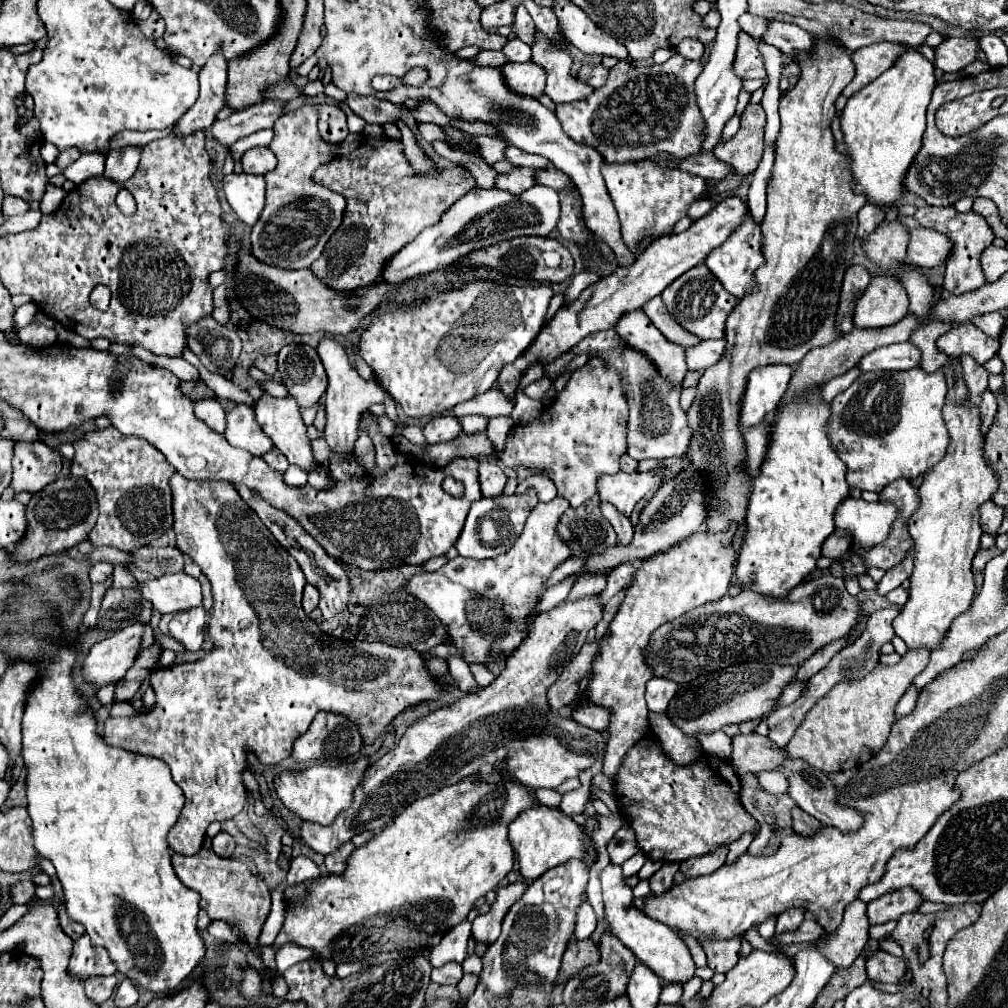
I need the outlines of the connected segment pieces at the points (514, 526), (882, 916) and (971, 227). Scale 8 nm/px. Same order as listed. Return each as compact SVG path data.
M529 489L523 495L499 495L495 499L479 499L471 505L471 511L467 515L463 533L459 535L455 549L461 557L471 557L471 559L489 559L489 557L497 557L501 553L505 553L515 539L521 535L523 525L527 515L531 513L531 509L537 505L537 497L535 491Z
M911 887L899 889L895 893L887 893L875 901L867 903L869 925L881 925L891 919L899 919L903 913L915 911L921 903L923 903L923 899Z
M921 207L915 213L915 219L929 229L935 229L939 233L945 233L951 241L953 241L953 253L947 261L947 269L945 269L945 281L943 287L947 289L947 293L951 295L961 295L967 291L975 291L975 287L983 287L987 285L987 281L983 279L983 271L979 265L979 255L985 247L991 245L993 241L993 231L987 225L987 221L981 215L975 215L973 211L969 213L957 213L953 207Z

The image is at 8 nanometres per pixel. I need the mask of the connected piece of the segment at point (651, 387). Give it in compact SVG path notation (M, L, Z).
M599 331L593 335L587 335L583 343L579 343L573 351L565 353L557 361L553 361L547 367L547 375L557 375L575 353L591 353L597 351L599 357L603 357L609 365L613 365L621 375L623 375L623 389L627 395L629 403L629 433L627 433L627 443L629 449L627 453L635 461L645 461L645 459L665 459L665 457L677 457L683 455L689 447L691 441L691 427L687 425L687 413L679 405L679 389L673 389L649 363L645 355L639 355L631 347L625 347L625 341L619 339L619 335L611 331Z

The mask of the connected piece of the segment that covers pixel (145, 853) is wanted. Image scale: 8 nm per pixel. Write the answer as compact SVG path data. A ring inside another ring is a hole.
M57 647L53 651L57 659L47 667L41 685L27 697L23 715L27 811L33 821L35 849L55 865L65 891L67 913L85 927L91 943L105 947L117 971L131 979L133 985L153 993L165 993L165 989L175 989L189 979L207 951L197 929L199 893L177 879L171 867L171 849L165 839L181 813L185 797L161 759L109 747L97 735L87 701L75 693L69 677L75 651Z

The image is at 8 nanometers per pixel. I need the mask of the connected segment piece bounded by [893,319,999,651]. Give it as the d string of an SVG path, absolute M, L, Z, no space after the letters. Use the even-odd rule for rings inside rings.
M927 319L923 327L911 333L909 343L915 343L921 351L919 367L925 373L943 371L947 379L947 401L943 407L945 425L951 433L951 443L945 457L925 475L919 487L921 507L909 521L909 533L915 543L915 569L911 575L909 601L901 609L901 615L893 621L895 635L905 641L909 649L935 651L941 647L947 631L959 615L971 609L975 599L975 579L971 573L971 561L979 549L979 507L993 499L997 491L995 469L985 459L985 435L981 433L979 407L969 403L969 391L961 379L961 363L937 349L937 339L945 335L955 323L939 323Z

